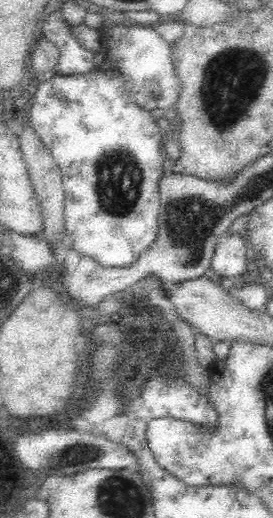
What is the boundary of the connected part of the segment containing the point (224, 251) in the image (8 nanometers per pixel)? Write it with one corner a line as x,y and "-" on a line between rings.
243,233
228,234
221,236
217,243
212,268
220,278
246,275
247,252
245,248
246,238

